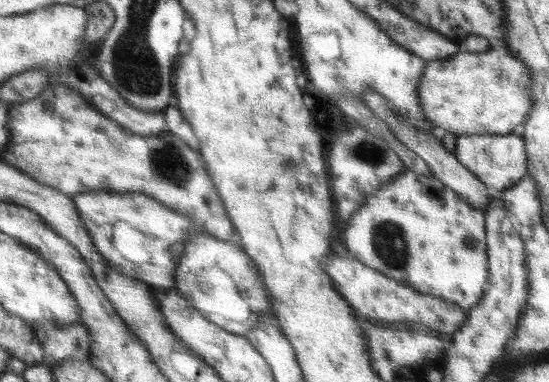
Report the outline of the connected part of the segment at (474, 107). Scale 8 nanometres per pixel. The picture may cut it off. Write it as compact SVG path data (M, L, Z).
M508 48L480 53L459 51L444 59L426 60L417 94L425 119L435 132L464 135L510 134L522 125L533 106L529 67Z

